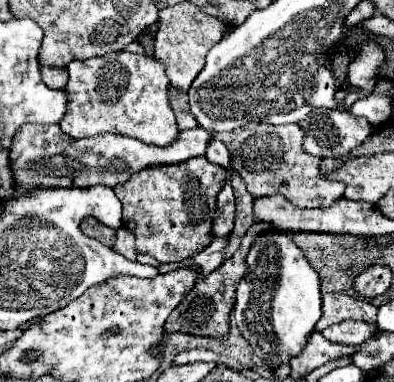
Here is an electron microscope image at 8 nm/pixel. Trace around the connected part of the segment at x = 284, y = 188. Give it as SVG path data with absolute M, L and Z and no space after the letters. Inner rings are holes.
M260 122L254 126L238 128L228 142L228 152L230 170L242 176L248 192L254 198L282 194L298 208L316 208L330 206L344 194L344 186L340 182L320 178L320 158L302 150L302 128L298 124L274 126Z

